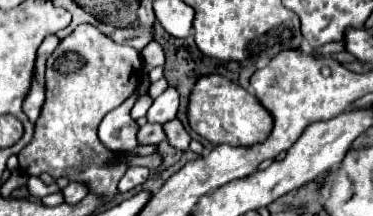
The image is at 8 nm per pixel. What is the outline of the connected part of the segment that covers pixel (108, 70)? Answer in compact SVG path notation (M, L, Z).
M83 23L71 35L67 35L47 59L45 71L45 103L39 119L35 121L33 141L17 155L19 167L29 175L49 173L51 177L67 177L71 181L83 181L91 187L91 193L115 197L117 183L125 169L131 165L145 165L157 169L161 157L157 153L149 157L137 157L131 163L107 167L107 161L115 157L109 149L97 141L97 127L101 119L115 107L119 107L141 83L143 63L135 49L113 43L97 27Z

